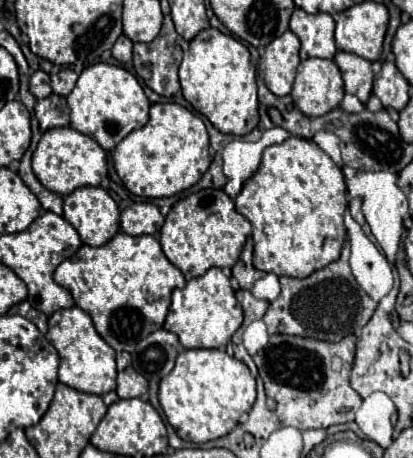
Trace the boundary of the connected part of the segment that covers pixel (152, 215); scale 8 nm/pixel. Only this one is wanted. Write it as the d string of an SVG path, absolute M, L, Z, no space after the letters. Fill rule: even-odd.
M138 202L128 206L120 216L120 228L122 232L130 236L142 236L152 234L156 236L164 224L164 216L160 214L158 206L150 202Z

